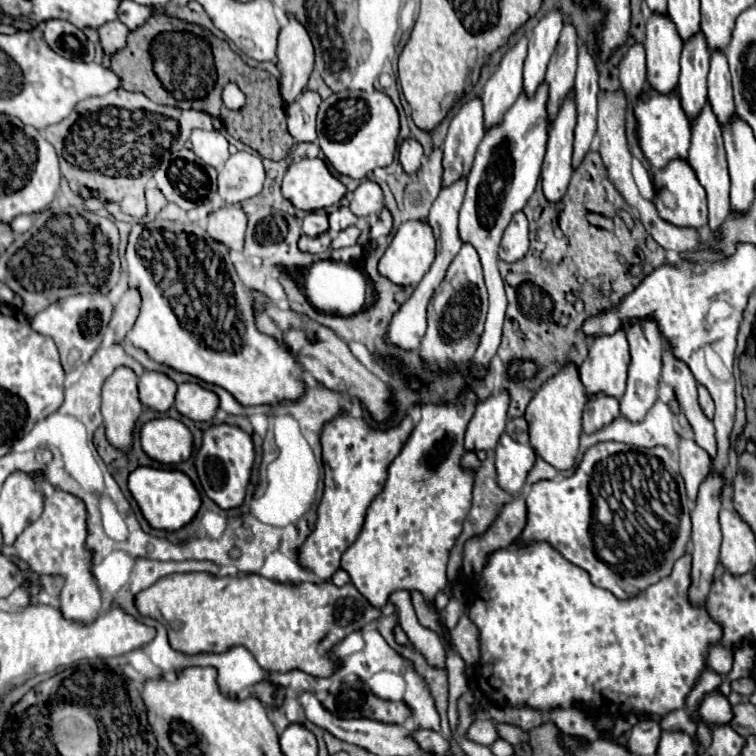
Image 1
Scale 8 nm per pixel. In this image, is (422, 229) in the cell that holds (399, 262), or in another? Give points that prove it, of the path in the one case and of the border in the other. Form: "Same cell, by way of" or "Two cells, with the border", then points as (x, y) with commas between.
Same cell, by way of (418, 250)

